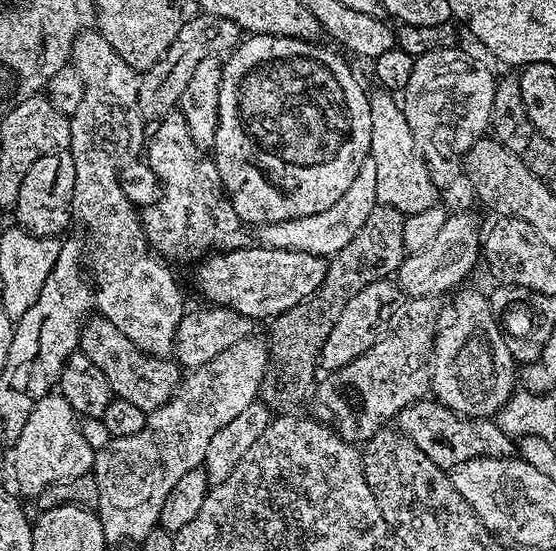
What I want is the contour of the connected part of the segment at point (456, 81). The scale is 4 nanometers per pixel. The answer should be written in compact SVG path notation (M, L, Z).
M461 47L435 48L415 57L412 74L401 93L401 108L406 114L410 132L414 134L416 148L420 152L432 181L438 188L454 183L462 174L461 158L476 140L481 139L489 129L490 109L493 106L496 76L480 60L462 51Z

